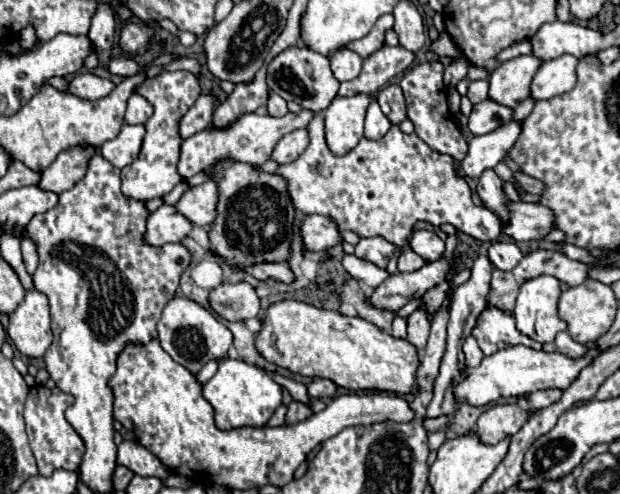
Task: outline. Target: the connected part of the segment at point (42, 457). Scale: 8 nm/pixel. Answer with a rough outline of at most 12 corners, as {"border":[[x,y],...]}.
{"border":[[30,388],[24,404],[42,476],[78,470],[84,442],[64,418],[60,388]]}

